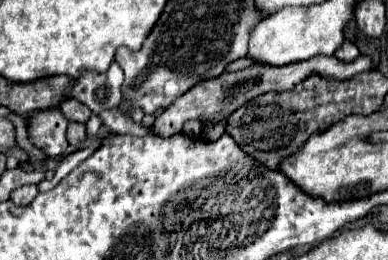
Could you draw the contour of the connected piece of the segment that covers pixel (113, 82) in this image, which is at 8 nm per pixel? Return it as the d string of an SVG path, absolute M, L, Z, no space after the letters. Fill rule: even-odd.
M112 63L106 73L82 73L70 89L70 97L80 99L94 113L112 109L120 103L122 79L124 75L118 63Z

